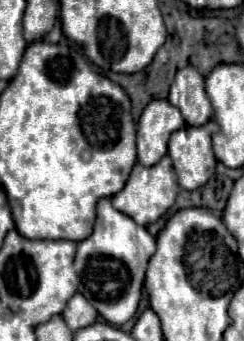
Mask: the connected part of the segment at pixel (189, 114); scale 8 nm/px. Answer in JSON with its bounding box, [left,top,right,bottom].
[169,66,213,124]

